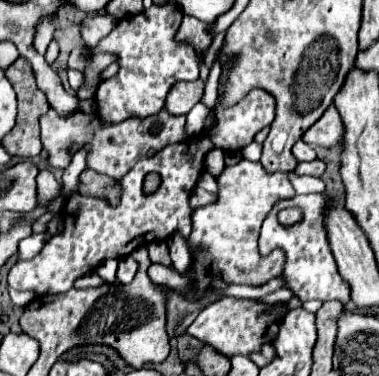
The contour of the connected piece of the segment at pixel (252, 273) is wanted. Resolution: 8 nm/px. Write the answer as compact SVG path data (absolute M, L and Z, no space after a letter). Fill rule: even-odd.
M239 162L235 166L225 166L217 176L217 200L193 210L193 228L189 234L189 244L193 246L193 258L187 274L177 272L173 266L151 264L149 276L155 284L171 286L187 300L199 300L205 294L215 294L231 284L261 286L271 278L283 274L285 254L283 250L271 250L271 254L259 254L257 238L261 222L267 218L275 202L295 196L295 190L283 172L269 174L263 170L261 162ZM261 178L285 178L285 180L261 180Z

